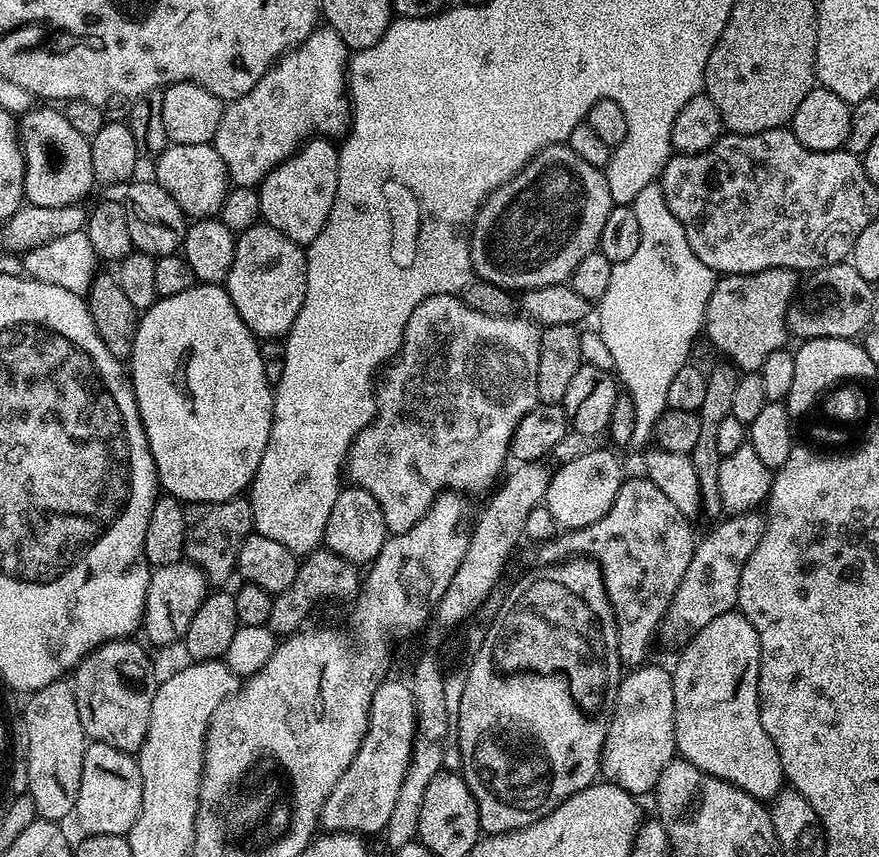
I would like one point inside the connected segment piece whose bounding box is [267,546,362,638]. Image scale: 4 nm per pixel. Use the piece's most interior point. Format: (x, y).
(322, 575)

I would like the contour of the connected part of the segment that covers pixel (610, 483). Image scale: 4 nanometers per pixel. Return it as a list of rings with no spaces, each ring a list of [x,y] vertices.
[[[601,446],[598,450],[559,465],[551,473],[543,503],[550,514],[554,514],[554,522],[561,529],[585,528],[590,526],[590,522],[598,522],[598,518],[610,510],[622,483],[620,460],[615,456],[617,453],[612,452],[607,452],[607,447]]]

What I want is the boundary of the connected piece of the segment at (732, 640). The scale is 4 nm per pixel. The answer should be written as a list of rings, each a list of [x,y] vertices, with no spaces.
[[[733,610],[696,630],[684,646],[676,660],[676,668],[671,669],[677,753],[698,766],[698,770],[738,786],[754,799],[771,801],[785,787],[786,781],[778,750],[774,750],[774,742],[770,742],[770,734],[766,734],[766,726],[762,726],[760,717],[760,643],[754,626],[743,612]]]

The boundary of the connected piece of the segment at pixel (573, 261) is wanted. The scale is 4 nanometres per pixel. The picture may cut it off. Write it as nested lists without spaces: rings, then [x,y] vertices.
[[[567,143],[546,146],[518,175],[512,176],[501,188],[494,190],[484,199],[484,205],[480,207],[476,219],[470,225],[473,273],[481,280],[497,284],[509,290],[523,290],[525,288],[565,283],[571,277],[574,266],[578,266],[578,262],[582,262],[582,258],[586,258],[586,254],[597,251],[602,238],[602,226],[606,226],[606,214],[610,214],[613,206],[614,201],[610,194],[608,178],[601,169],[590,166],[590,162],[585,162],[584,159],[578,158],[578,154],[574,154],[574,150],[570,150]]]

